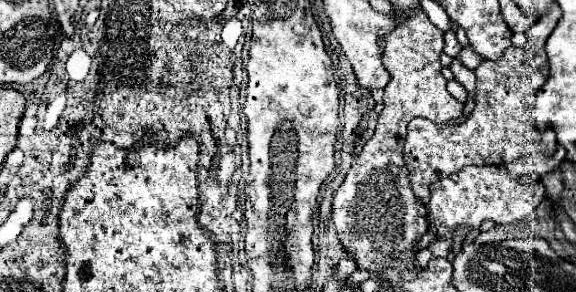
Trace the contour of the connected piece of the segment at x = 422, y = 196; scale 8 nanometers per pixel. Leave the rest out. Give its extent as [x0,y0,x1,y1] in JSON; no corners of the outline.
[404,47,556,205]

